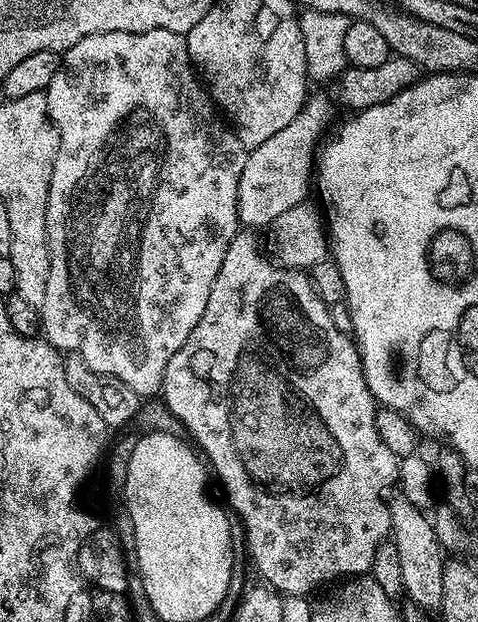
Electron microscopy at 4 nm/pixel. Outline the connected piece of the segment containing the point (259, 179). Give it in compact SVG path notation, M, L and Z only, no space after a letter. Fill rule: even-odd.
M306 96L305 106L295 119L291 119L291 123L287 123L287 127L283 127L283 131L278 131L276 135L271 135L271 139L259 143L259 147L246 152L237 196L237 219L246 230L258 231L264 225L265 228L272 226L273 220L283 215L283 211L291 211L291 207L302 204L308 198L305 196L311 193L311 178L315 173L319 146L334 124L334 102L330 101L325 97Z

